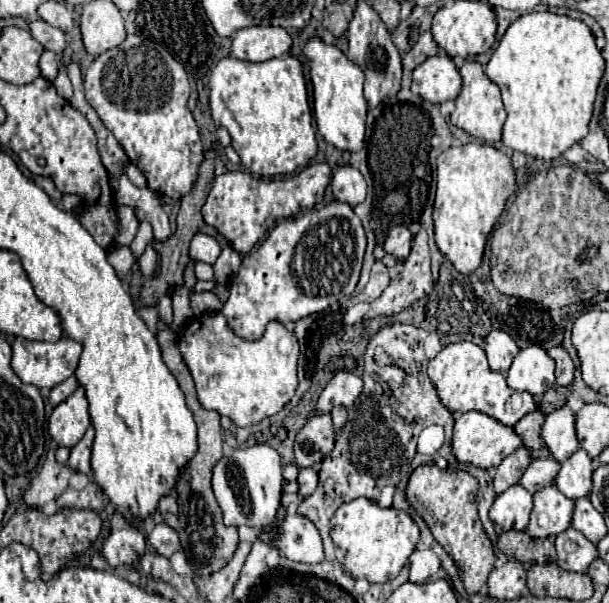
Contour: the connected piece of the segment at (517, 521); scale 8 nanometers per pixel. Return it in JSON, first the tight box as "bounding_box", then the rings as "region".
{"bounding_box":[489,485,531,533],"region":[[[511,485],[495,499],[493,507],[489,509],[489,517],[497,527],[497,533],[505,533],[511,529],[523,531],[529,521],[531,507],[531,493],[521,489],[521,485]]]}

